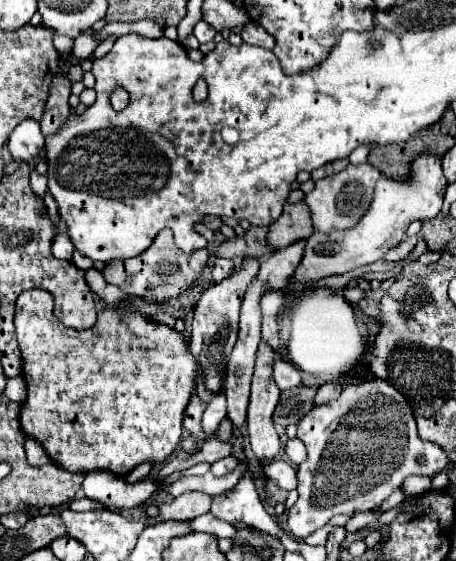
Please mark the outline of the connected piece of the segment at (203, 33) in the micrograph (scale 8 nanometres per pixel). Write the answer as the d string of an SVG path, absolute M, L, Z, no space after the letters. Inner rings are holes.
M200 20L200 22L194 26L194 36L198 38L198 42L200 42L200 44L214 40L214 36L216 36L216 34L218 34L218 32L216 32L208 22L204 22L204 20Z

